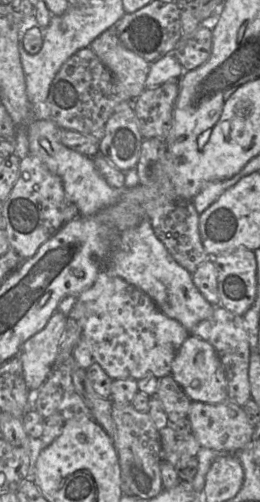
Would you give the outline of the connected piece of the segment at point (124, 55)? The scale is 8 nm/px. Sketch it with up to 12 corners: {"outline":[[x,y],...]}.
{"outline":[[113,26],[90,44],[133,102],[150,64],[127,49]]}

